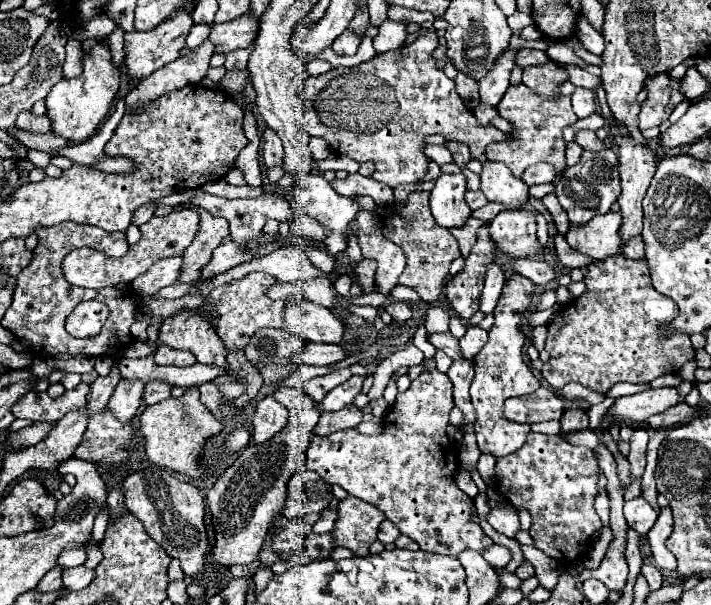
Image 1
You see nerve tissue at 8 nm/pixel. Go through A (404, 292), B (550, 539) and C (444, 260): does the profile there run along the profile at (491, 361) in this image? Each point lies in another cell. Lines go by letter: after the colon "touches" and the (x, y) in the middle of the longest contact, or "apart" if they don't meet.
A: apart
B: touches (517, 449)
C: apart

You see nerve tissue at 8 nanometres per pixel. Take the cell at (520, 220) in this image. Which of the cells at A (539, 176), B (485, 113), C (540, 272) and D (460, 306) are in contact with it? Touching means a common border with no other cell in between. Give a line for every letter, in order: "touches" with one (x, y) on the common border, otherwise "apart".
A: apart
B: apart
C: touches (528, 257)
D: touches (490, 238)

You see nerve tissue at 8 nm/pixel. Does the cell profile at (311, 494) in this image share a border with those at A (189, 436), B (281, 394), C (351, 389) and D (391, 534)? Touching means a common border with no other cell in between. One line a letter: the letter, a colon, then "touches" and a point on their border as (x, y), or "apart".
A: apart
B: touches (285, 488)
C: apart
D: apart

